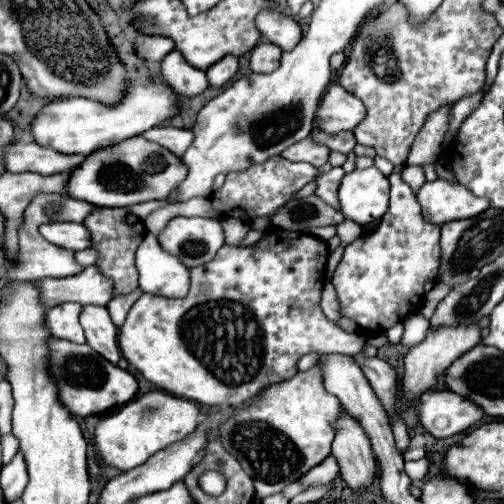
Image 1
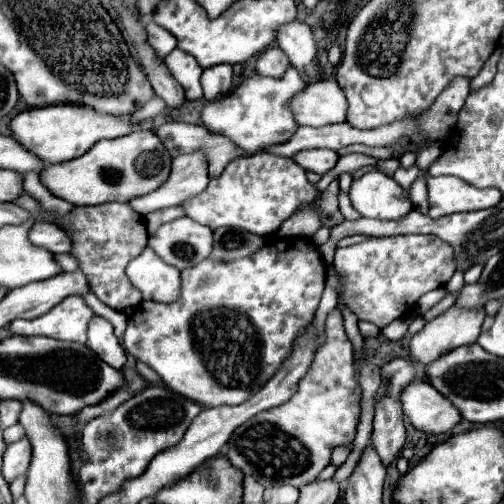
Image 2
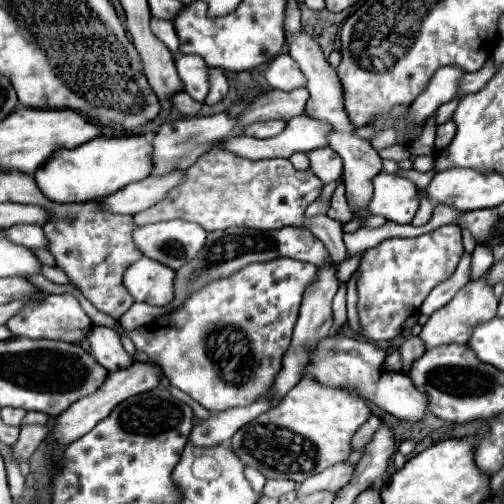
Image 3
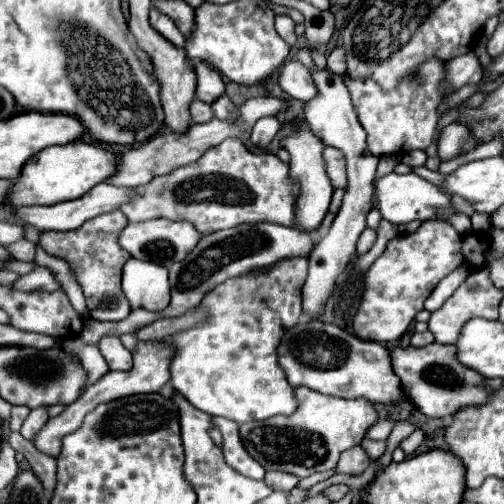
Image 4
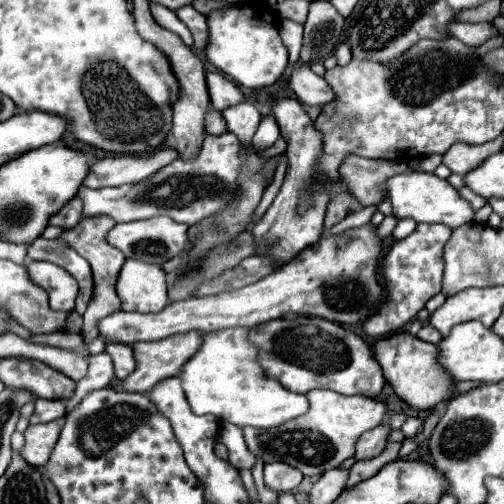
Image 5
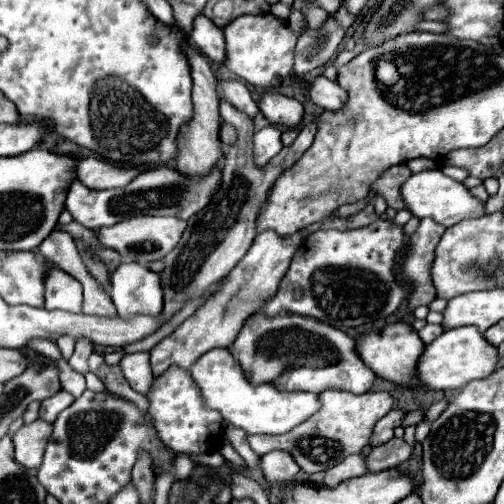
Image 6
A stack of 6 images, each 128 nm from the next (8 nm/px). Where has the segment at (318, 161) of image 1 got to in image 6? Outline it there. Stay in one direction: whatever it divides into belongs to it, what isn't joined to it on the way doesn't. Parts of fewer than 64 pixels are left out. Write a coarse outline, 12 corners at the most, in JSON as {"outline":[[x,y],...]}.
{"outline":[[406,164],[386,168],[370,190],[394,210],[404,208],[400,184],[410,176]]}

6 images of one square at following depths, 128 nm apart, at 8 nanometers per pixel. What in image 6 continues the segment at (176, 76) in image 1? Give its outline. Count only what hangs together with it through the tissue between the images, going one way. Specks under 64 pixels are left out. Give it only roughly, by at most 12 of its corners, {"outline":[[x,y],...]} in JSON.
{"outline":[[238,80],[220,82],[220,98],[250,118],[258,112],[248,88]]}

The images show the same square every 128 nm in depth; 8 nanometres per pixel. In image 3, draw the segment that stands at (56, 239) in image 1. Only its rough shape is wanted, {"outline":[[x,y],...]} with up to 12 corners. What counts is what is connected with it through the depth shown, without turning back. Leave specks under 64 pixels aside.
{"outline":[[18,224],[6,236],[30,250],[46,250],[42,226]]}

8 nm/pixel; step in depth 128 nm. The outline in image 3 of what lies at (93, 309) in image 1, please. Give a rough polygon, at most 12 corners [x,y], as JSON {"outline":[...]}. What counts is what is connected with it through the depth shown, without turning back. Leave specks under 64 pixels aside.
{"outline":[[92,326],[94,358],[108,372],[128,368],[130,356],[116,330]]}

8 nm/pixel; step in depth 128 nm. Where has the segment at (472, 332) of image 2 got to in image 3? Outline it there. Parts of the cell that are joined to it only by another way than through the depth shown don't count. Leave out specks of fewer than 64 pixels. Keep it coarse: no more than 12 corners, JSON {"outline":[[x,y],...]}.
{"outline":[[486,276],[468,282],[422,326],[426,350],[466,344],[496,316]]}

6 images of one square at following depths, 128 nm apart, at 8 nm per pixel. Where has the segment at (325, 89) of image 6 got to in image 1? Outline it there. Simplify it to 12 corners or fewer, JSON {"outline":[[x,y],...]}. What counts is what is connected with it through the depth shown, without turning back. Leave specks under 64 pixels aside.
{"outline":[[260,42],[250,52],[254,72],[274,72],[282,50]]}

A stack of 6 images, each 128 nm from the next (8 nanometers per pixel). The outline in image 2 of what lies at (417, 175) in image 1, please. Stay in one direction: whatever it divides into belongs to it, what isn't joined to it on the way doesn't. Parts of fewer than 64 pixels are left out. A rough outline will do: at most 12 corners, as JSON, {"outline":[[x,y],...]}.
{"outline":[[416,178],[410,200],[422,214],[428,212],[426,178]]}

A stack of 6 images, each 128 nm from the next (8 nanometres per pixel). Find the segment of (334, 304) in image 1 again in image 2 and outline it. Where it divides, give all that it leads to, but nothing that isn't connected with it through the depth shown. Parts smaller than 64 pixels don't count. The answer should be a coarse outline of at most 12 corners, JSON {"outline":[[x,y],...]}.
{"outline":[[340,308],[286,404],[246,420],[228,460],[298,488],[354,442],[362,390]]}

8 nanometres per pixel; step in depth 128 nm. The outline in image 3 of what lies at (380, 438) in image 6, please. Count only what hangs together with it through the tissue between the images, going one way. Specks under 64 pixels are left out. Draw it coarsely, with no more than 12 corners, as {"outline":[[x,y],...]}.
{"outline":[[352,464],[326,468],[302,482],[298,498],[328,490],[336,494],[350,482]]}

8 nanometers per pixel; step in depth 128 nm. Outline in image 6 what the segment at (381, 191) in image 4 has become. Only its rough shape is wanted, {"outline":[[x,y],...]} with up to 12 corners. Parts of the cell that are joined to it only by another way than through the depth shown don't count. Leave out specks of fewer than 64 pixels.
{"outline":[[440,170],[412,174],[400,196],[416,218],[454,226],[484,204]]}

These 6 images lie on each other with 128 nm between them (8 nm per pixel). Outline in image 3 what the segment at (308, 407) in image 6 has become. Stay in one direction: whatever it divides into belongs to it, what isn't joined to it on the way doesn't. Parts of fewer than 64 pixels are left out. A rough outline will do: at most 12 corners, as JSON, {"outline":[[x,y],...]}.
{"outline":[[248,264],[134,328],[218,412],[264,396],[318,266]]}

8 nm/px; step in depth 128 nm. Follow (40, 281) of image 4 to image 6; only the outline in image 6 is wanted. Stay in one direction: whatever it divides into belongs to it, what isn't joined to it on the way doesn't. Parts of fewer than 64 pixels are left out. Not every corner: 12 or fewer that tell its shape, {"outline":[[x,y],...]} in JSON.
{"outline":[[60,268],[44,280],[46,308],[80,312],[82,284]]}

